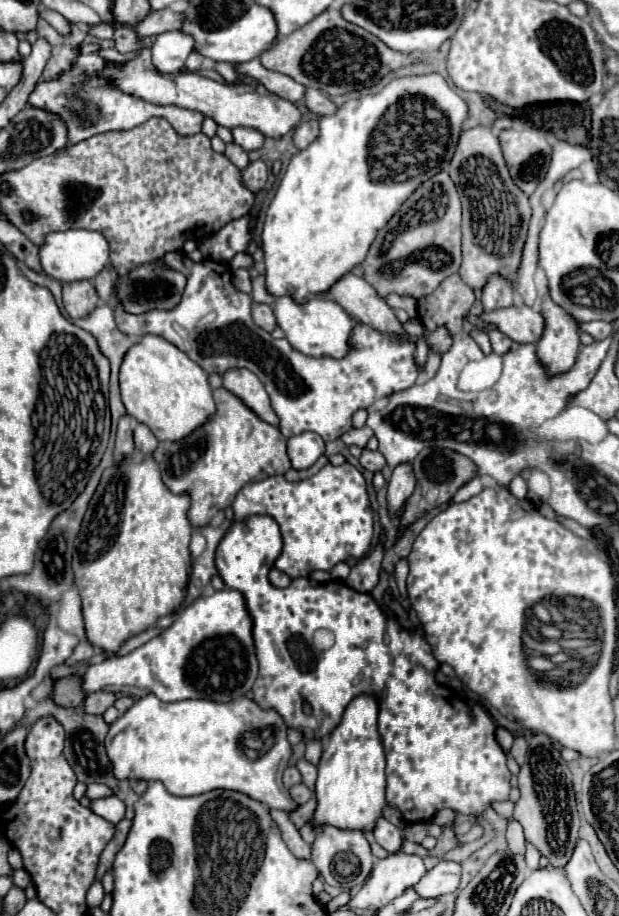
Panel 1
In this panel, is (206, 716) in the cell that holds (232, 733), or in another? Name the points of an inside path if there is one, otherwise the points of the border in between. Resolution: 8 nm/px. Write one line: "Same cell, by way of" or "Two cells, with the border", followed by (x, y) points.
Same cell, by way of (219, 719)

